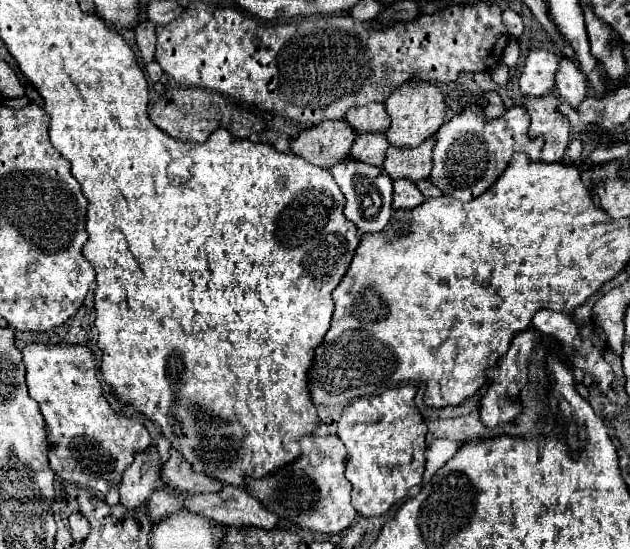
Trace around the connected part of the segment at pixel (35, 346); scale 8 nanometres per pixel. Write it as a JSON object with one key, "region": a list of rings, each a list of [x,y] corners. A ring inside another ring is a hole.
{"region":[[[32,342],[24,346],[22,356],[28,394],[38,402],[48,422],[48,460],[52,470],[66,482],[94,488],[102,496],[108,494],[108,488],[118,486],[122,472],[134,460],[132,454],[152,444],[146,426],[110,406],[98,378],[100,370],[94,352],[88,346]],[[42,404],[48,410],[42,410]]]}

